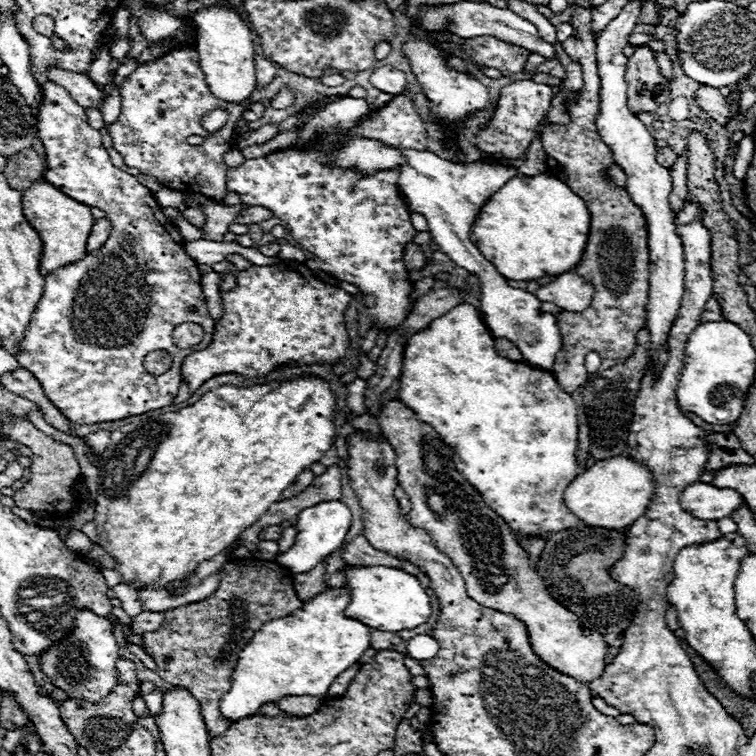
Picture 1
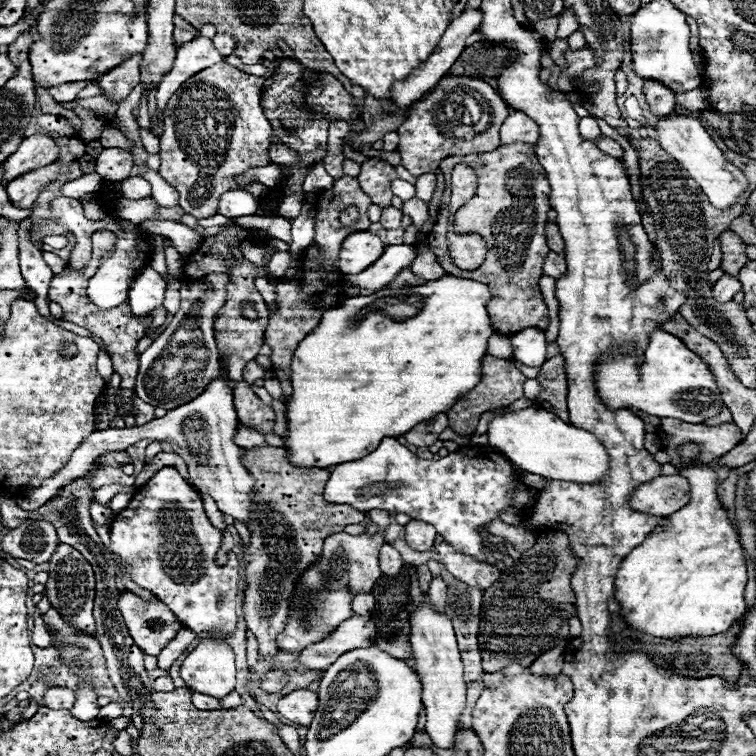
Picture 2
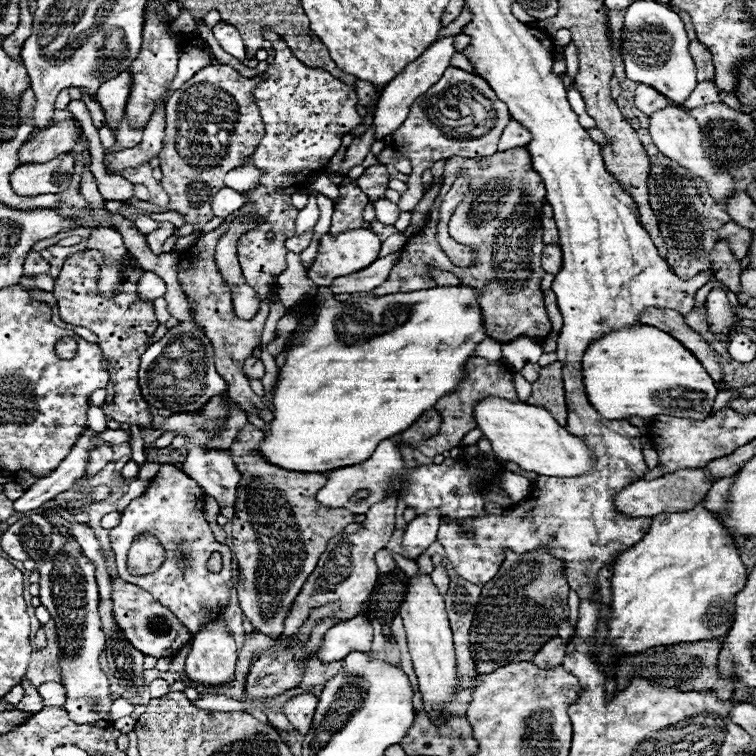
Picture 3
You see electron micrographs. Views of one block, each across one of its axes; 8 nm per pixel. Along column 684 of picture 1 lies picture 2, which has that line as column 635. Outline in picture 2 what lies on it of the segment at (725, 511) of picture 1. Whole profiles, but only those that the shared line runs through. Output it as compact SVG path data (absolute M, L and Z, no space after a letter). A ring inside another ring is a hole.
M680 474L658 476L640 484L632 496L630 506L652 516L670 516L690 502L690 485Z

